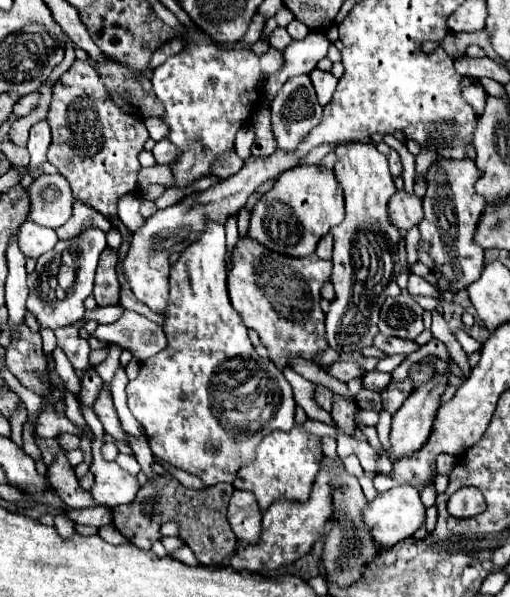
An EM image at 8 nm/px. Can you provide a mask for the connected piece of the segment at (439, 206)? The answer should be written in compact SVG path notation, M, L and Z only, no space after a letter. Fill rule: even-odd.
M439 159L431 165L427 175L427 195L423 197L425 219L419 223L421 241L429 243L429 255L435 263L433 273L443 277L451 285L451 293L465 291L471 281L479 279L483 271L483 249L475 245L475 225L479 225L479 213L483 213L485 199L475 193L475 181L479 179L479 169L473 159L453 161Z

